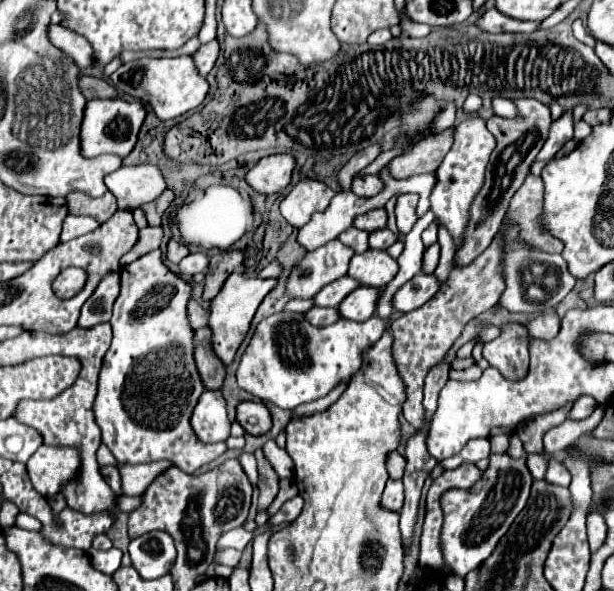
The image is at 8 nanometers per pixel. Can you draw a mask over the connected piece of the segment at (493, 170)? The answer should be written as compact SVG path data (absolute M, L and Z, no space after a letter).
M519 99L519 101L515 101L515 105L521 113L519 119L501 119L501 117L493 115L487 121L487 129L493 133L497 145L489 159L489 167L485 169L485 183L483 183L481 191L475 195L471 209L469 209L469 223L463 233L463 245L455 253L457 267L469 265L477 255L481 255L489 247L489 243L493 241L495 233L499 231L499 227L505 219L505 213L507 213L513 193L525 181L525 171L529 171L529 167L533 165L537 153L541 151L541 147L547 139L549 123L553 121L549 107L537 99Z

